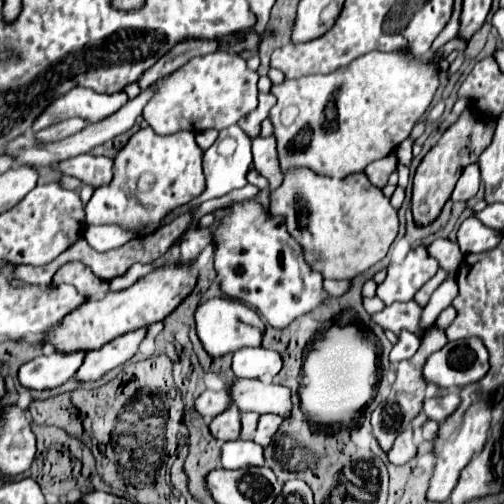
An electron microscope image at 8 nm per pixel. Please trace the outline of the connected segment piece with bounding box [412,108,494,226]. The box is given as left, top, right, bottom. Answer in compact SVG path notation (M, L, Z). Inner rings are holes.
M466 108L466 112L460 114L460 118L440 136L436 146L424 156L420 162L416 176L414 176L414 188L412 188L412 214L416 224L424 226L430 224L450 198L454 184L458 182L462 170L476 162L480 152L490 146L494 134L494 120L482 120L478 114L474 114L474 108Z

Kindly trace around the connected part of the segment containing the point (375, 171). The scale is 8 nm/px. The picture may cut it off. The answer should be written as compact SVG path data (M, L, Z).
M390 154L390 156L382 158L382 160L376 160L376 162L368 164L366 170L364 170L364 174L370 178L370 182L374 186L384 188L386 182L388 182L388 176L394 172L394 168L396 168L396 156Z

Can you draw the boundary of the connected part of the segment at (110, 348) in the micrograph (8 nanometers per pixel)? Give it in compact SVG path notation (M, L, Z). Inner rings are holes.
M148 328L132 330L128 334L114 338L112 342L104 344L98 350L88 352L86 360L82 362L82 366L76 372L76 378L84 380L84 382L92 382L92 380L102 378L112 368L124 364L126 360L130 360L138 352L138 346L146 338L146 332L148 332Z

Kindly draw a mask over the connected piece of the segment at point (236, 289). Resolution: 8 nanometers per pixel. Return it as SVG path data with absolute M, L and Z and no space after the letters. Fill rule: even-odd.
M254 200L234 204L220 214L214 262L216 272L222 276L222 292L256 308L274 328L286 328L292 320L326 300L320 272L312 272L304 262L302 248L290 240L282 218L270 216L268 208Z

